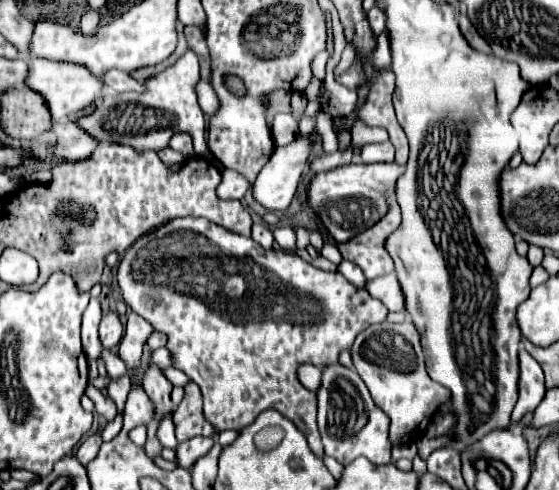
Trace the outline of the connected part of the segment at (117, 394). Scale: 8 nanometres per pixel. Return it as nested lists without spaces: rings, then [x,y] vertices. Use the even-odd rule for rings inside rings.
[[[122,376],[116,381],[111,381],[107,386],[108,396],[117,404],[117,414],[123,412],[123,406],[129,394],[129,382],[131,382],[129,376]]]

